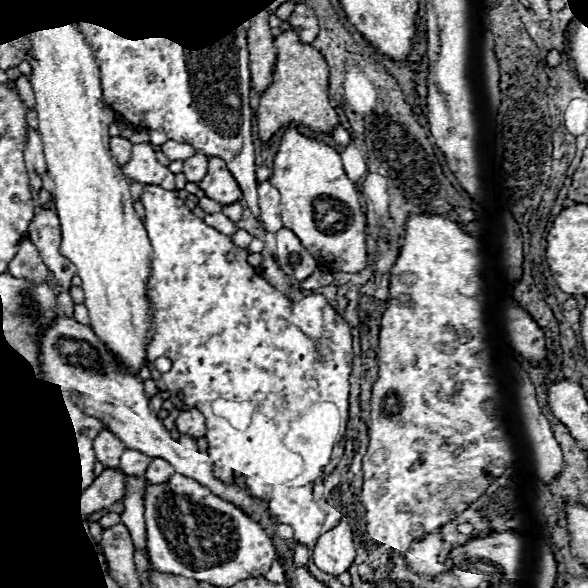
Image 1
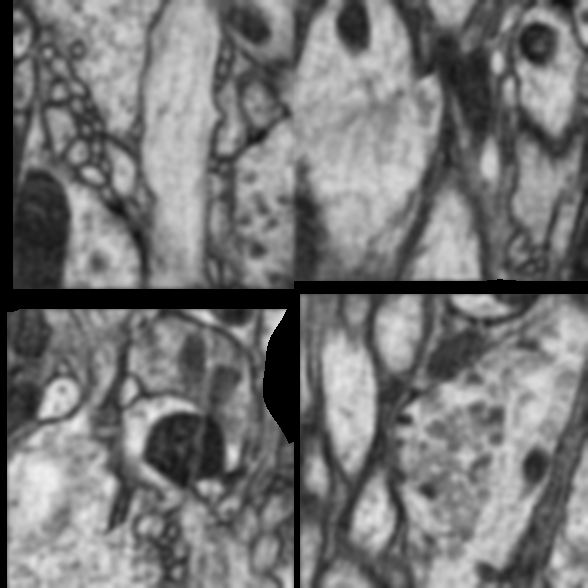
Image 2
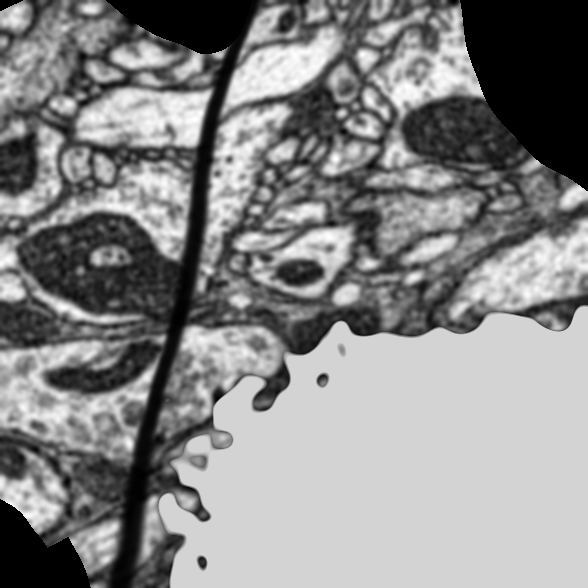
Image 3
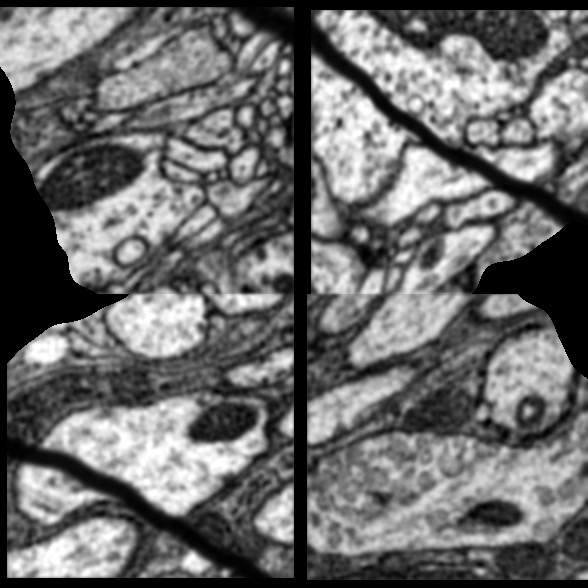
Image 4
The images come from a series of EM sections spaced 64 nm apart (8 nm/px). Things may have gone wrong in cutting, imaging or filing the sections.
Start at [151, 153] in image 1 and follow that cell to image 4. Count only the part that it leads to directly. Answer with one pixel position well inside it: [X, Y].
[204, 214]

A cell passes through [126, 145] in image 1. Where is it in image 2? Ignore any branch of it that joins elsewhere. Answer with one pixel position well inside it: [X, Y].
[142, 198]

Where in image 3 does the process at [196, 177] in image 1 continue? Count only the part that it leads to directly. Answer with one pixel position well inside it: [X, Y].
[363, 122]

